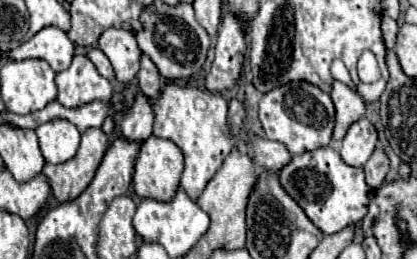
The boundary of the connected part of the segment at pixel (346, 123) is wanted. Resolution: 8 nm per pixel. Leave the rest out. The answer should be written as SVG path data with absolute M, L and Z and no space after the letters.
M333 81L333 85L331 85L331 99L333 99L335 109L337 109L333 139L341 141L345 137L347 129L357 119L361 119L365 115L365 103L363 103L359 93L355 93L349 85L345 85L341 81Z

